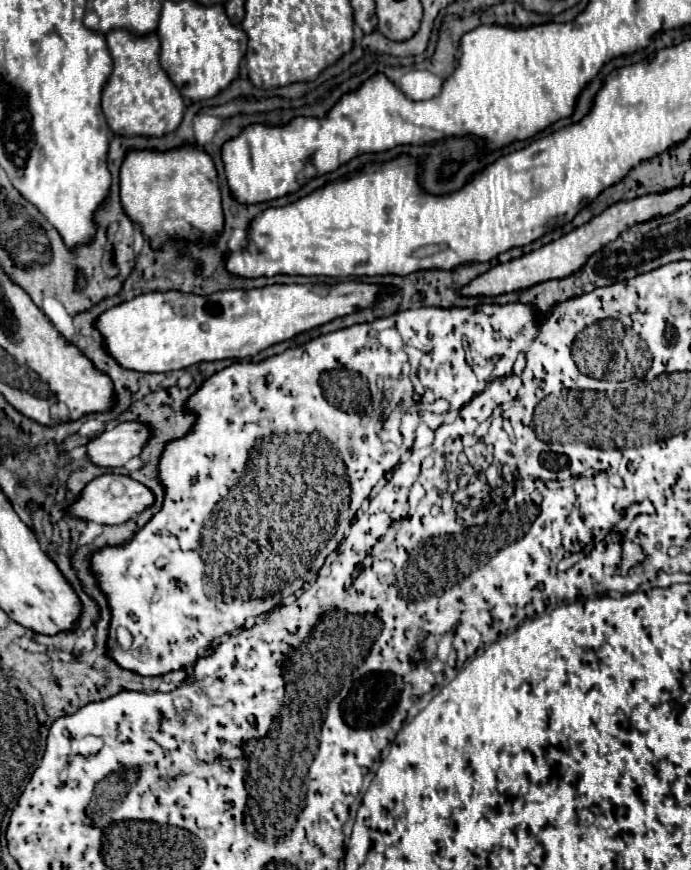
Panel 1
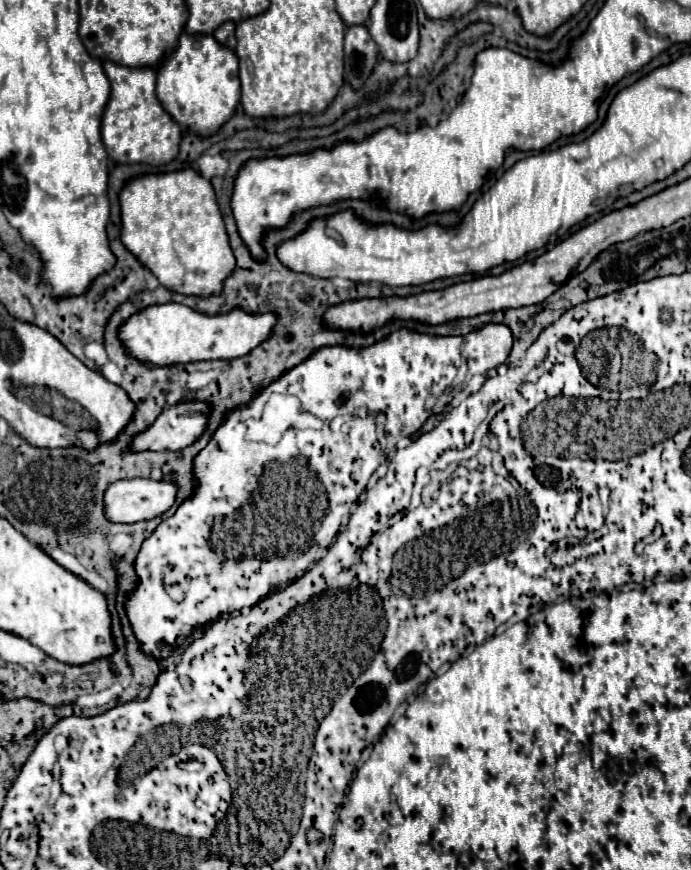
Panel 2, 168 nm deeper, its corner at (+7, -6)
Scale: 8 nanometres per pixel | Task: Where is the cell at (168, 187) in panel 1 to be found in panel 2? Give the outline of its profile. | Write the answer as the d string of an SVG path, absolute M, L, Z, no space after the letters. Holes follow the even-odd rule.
M194 169L136 177L122 189L120 205L122 243L162 287L182 295L220 295L236 259L210 181Z

